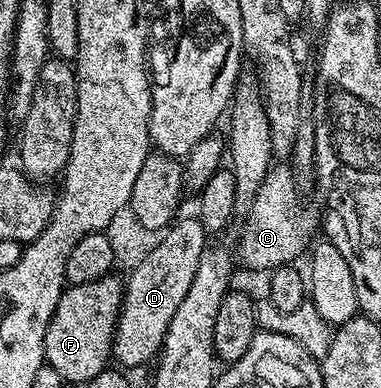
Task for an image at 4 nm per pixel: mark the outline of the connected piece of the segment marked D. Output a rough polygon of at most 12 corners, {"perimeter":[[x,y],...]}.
{"perimeter":[[176,219],[126,277],[113,345],[158,357],[209,234]]}

